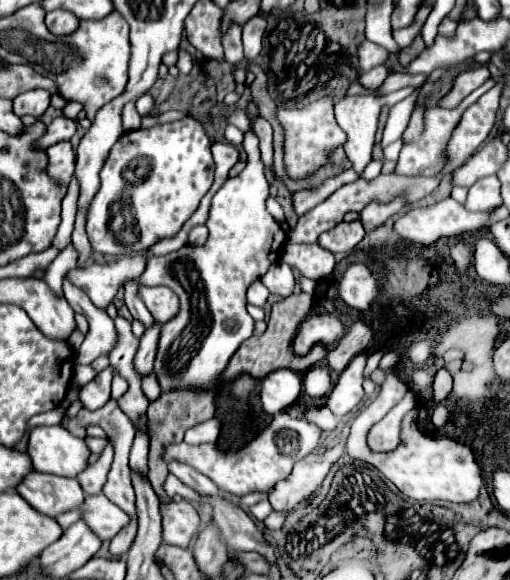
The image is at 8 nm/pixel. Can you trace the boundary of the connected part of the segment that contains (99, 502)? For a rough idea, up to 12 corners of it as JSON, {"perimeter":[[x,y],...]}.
{"perimeter":[[105,494],[87,496],[83,520],[103,540],[131,516]]}

